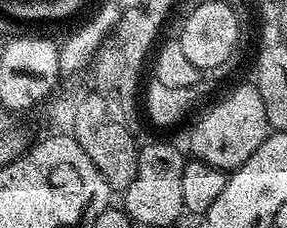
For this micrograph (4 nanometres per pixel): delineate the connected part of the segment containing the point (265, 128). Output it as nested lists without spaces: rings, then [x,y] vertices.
[[[256,84],[241,85],[233,89],[218,105],[213,105],[193,125],[189,133],[192,156],[216,169],[232,171],[238,169],[269,138],[271,130],[267,123],[267,111],[263,99],[259,99]]]

